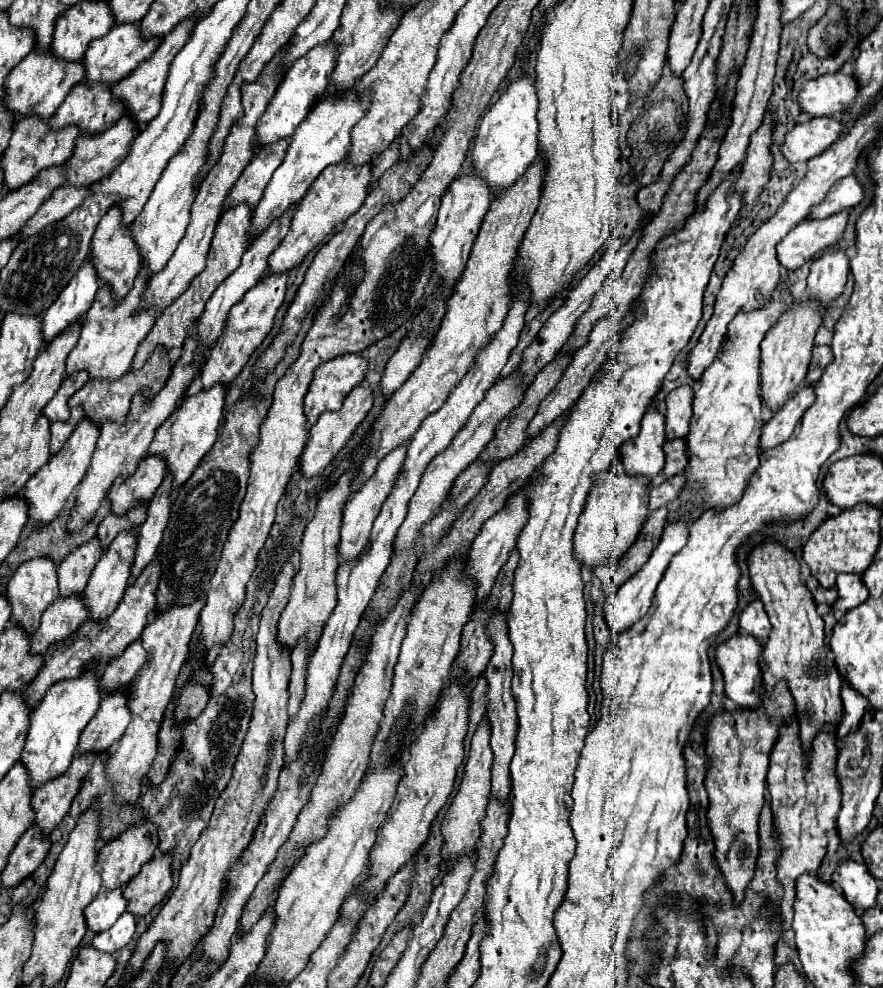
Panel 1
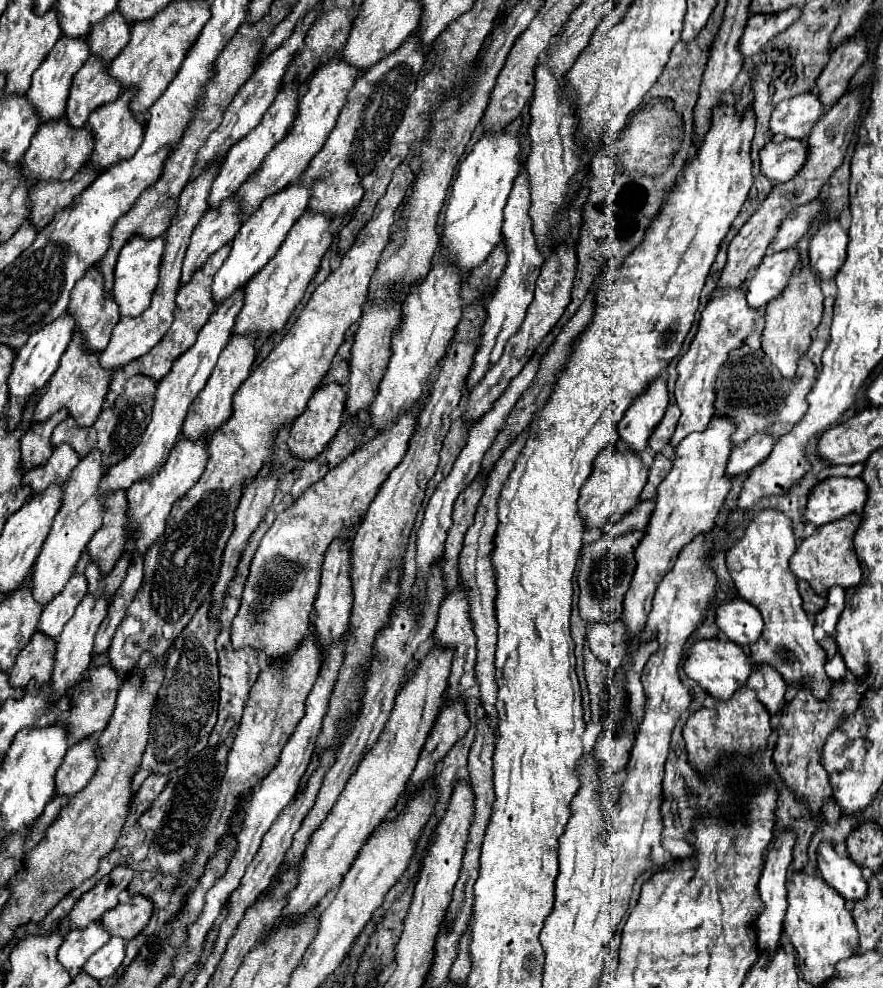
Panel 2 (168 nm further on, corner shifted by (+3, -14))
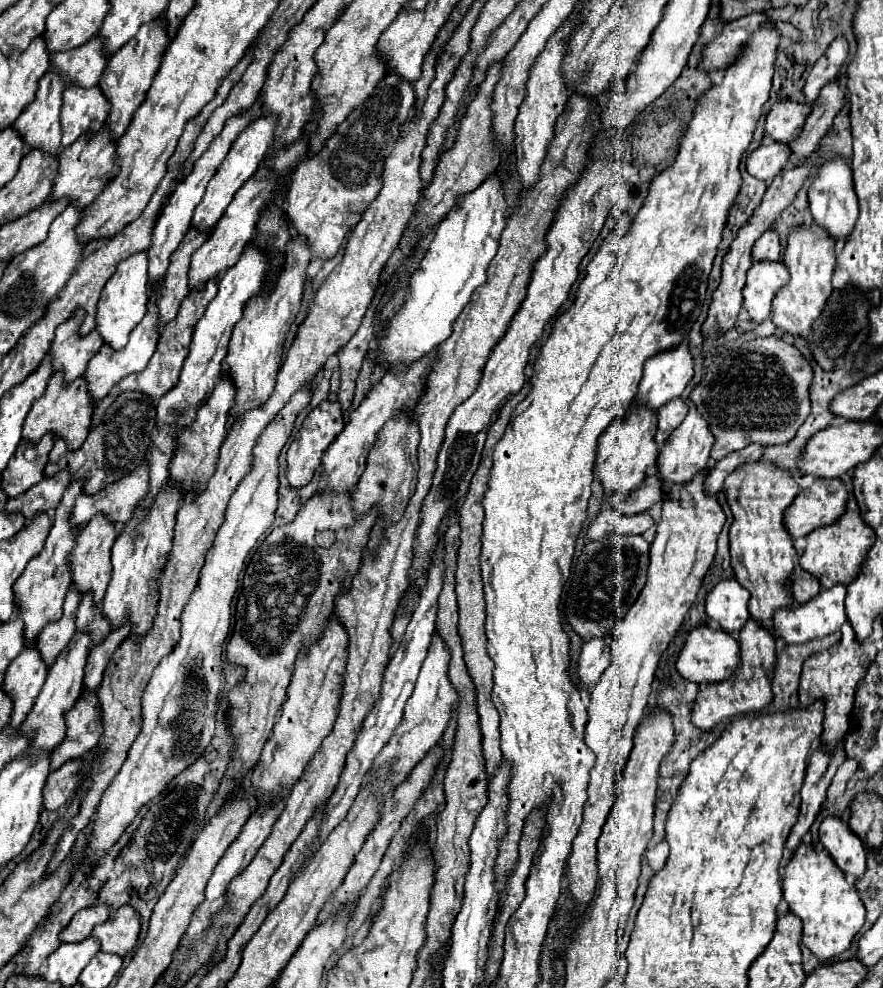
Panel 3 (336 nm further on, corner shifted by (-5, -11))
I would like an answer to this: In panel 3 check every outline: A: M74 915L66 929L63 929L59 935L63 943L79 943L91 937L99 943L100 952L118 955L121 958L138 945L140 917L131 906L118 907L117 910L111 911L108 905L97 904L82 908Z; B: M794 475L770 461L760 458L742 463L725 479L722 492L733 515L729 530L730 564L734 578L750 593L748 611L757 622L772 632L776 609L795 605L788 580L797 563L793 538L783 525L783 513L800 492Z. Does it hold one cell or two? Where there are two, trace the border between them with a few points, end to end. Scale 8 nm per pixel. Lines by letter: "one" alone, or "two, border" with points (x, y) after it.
A: two, border (111, 911), (102, 922), (90, 931), (90, 936)
B: one

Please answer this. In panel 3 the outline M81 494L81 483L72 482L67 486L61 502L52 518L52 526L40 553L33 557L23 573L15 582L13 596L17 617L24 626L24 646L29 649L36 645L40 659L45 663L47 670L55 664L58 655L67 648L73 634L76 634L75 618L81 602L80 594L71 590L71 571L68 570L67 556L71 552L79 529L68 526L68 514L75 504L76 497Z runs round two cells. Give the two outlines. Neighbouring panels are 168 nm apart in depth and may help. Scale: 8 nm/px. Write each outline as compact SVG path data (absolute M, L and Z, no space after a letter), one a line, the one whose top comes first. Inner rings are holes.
M79 481L72 482L67 486L67 490L55 510L52 526L43 548L27 563L23 573L15 582L12 598L15 598L17 617L20 618L21 625L24 626L25 649L36 644L39 634L42 634L48 623L58 621L61 618L65 596L71 590L71 571L68 570L67 556L68 552L72 550L79 529L68 526L67 520L76 497L79 497L80 494L81 483Z
M70 590L65 596L61 618L48 623L36 642L40 659L45 663L47 670L55 664L58 655L67 648L73 634L76 634L75 618L81 602L80 594Z

